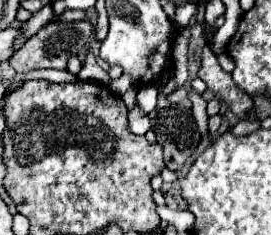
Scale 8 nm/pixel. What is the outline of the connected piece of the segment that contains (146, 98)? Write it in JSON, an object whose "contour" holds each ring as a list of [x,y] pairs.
{"contour":[[[149,84],[149,86],[139,88],[139,92],[137,92],[137,102],[141,104],[141,108],[143,108],[145,112],[151,112],[151,110],[157,106],[157,86]]]}

